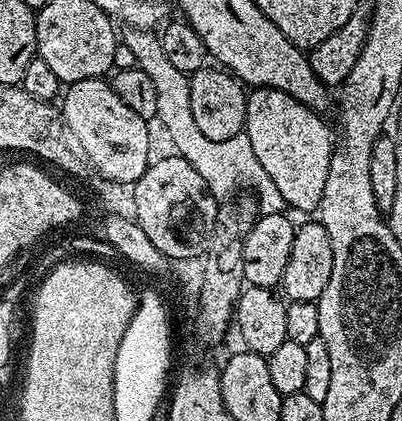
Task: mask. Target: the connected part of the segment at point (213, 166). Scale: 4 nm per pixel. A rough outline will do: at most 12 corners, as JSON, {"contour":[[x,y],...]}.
{"contour":[[160,34],[123,42],[155,85],[156,119],[217,200],[242,189],[261,215],[287,207],[242,133],[211,141],[191,113],[189,76]]}

